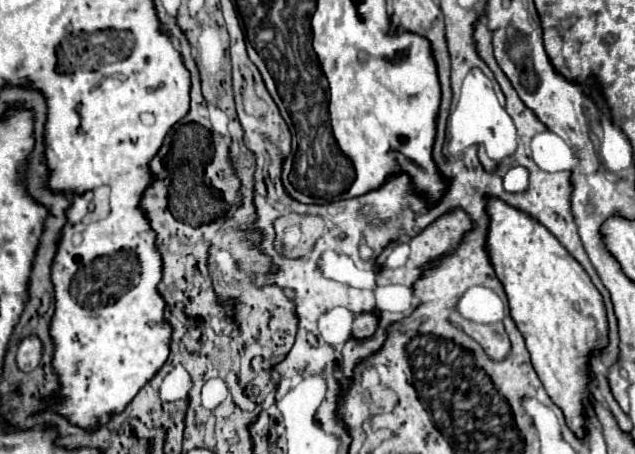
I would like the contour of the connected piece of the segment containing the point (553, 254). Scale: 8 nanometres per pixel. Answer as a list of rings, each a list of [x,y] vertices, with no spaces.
[[[486,196],[486,212],[490,218],[486,252],[506,290],[510,316],[524,336],[532,366],[548,396],[562,408],[570,428],[578,436],[584,436],[582,400],[588,396],[586,362],[590,352],[598,352],[608,342],[602,296],[584,268],[538,220],[494,196]]]

